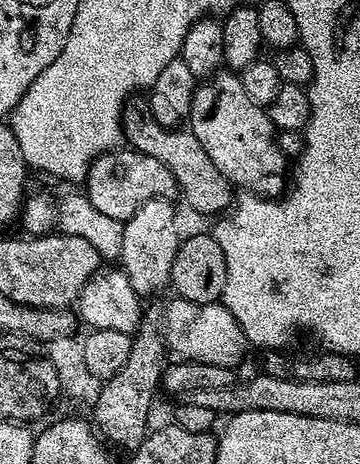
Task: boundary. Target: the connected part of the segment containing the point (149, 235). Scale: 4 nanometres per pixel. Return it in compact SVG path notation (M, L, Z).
M170 200L144 202L132 218L121 225L122 228L122 263L120 268L126 273L137 296L147 298L157 292L170 288L172 262L180 243L178 236L178 216L174 213Z

